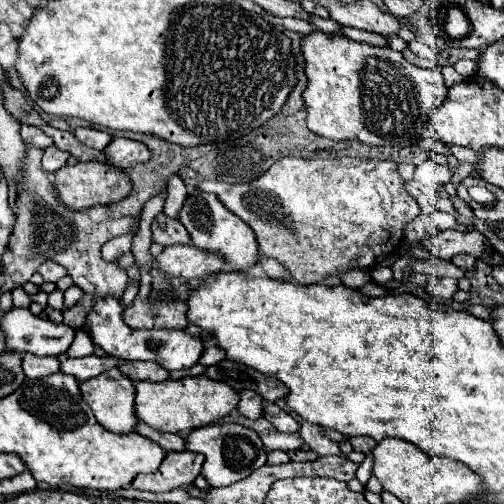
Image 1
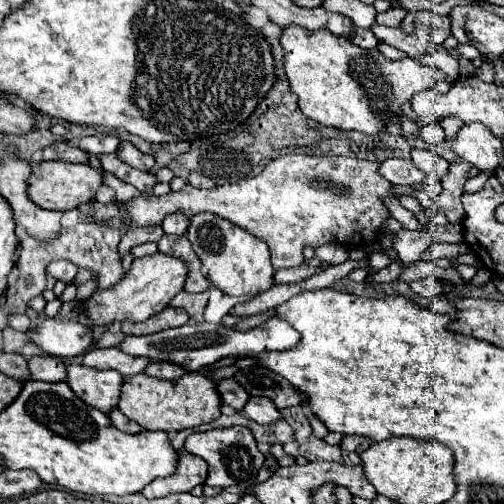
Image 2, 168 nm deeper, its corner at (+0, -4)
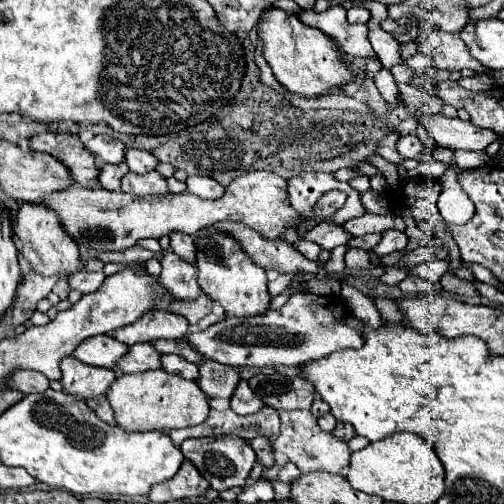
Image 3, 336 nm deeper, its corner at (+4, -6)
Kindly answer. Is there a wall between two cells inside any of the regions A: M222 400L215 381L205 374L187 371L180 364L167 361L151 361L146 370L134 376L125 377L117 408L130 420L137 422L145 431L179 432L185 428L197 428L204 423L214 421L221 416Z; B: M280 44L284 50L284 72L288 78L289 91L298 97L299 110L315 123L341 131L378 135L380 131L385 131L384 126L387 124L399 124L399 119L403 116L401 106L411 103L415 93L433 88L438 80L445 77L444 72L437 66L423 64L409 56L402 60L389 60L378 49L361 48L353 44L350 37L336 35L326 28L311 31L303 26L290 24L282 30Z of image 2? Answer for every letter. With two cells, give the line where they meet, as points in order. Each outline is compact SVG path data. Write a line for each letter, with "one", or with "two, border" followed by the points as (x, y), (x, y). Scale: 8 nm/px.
A: two, border (144, 372), (166, 380), (175, 379), (187, 373)
B: one

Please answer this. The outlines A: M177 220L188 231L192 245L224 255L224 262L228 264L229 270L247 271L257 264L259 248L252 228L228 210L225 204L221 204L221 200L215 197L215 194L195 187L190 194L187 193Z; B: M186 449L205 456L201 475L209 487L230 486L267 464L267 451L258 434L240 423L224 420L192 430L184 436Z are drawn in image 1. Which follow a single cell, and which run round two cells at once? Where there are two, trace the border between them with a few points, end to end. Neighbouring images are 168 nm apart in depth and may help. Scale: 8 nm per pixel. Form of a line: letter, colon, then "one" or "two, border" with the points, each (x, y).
A: one
B: one

